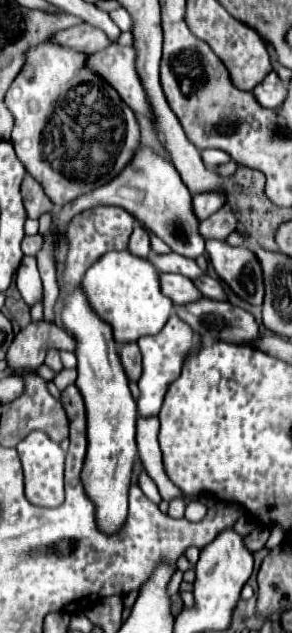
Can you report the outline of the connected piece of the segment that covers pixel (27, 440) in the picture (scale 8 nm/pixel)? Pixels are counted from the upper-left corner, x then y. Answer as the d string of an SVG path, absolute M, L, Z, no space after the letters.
M32 431L18 443L18 457L20 457L24 481L26 481L26 497L32 499L40 507L58 507L64 501L64 461L66 451L60 443L52 441L44 431Z

